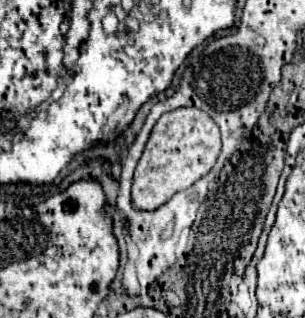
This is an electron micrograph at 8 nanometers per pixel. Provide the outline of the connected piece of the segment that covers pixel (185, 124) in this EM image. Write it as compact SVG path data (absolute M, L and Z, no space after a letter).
M178 108L166 112L154 126L144 154L134 172L132 202L140 210L156 210L176 192L192 186L210 172L220 154L220 130L212 118L198 108Z

